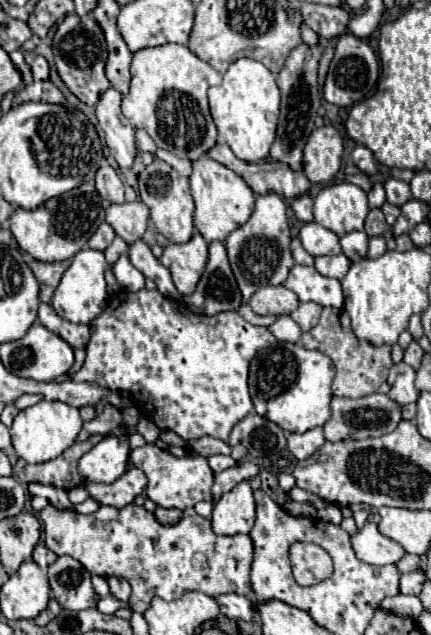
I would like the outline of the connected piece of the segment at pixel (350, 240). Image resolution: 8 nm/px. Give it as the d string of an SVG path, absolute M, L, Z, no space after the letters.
M352 231L352 233L346 233L342 239L340 239L340 245L342 245L342 251L344 255L356 263L360 259L366 257L368 253L368 235L364 231Z

